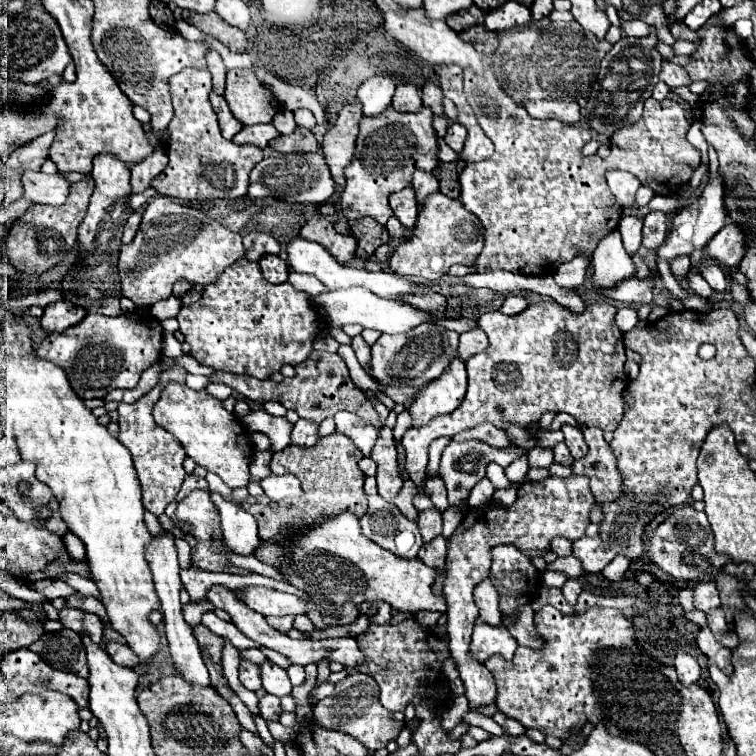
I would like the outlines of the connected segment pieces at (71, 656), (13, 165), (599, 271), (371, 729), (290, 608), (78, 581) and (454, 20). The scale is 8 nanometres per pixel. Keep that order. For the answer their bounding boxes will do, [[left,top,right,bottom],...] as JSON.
[[28,629,88,677],[4,131,54,205],[594,229,634,289],[312,671,404,751],[238,587,306,615],[61,573,101,600],[446,5,484,33]]

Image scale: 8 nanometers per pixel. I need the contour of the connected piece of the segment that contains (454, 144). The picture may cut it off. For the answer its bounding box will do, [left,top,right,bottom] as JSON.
[444,123,466,151]

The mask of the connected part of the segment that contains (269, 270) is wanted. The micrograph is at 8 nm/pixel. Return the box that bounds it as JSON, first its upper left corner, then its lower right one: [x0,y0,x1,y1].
[260,255,288,283]

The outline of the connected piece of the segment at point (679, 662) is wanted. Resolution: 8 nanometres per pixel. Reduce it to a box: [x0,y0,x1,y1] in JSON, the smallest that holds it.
[674,651,700,685]

